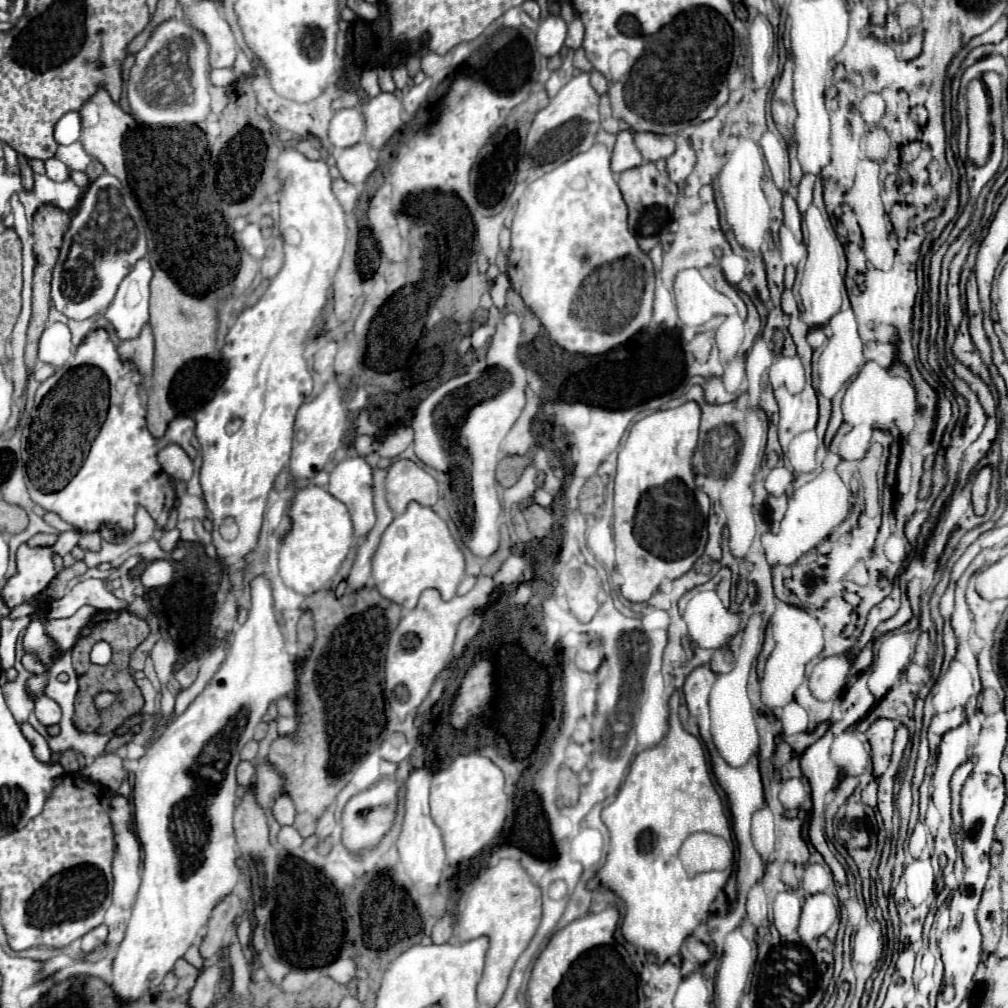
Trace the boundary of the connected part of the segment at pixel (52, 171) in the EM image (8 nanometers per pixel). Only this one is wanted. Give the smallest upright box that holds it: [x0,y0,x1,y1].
[45,158,69,182]

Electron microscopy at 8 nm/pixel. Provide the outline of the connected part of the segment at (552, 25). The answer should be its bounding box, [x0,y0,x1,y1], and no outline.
[537,16,567,58]

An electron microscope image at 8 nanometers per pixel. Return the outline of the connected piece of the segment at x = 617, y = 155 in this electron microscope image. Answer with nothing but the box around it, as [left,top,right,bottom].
[611,130,643,174]

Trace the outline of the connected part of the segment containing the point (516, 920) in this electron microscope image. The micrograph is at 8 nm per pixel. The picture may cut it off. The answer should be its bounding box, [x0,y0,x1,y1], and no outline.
[457,858,541,1006]

